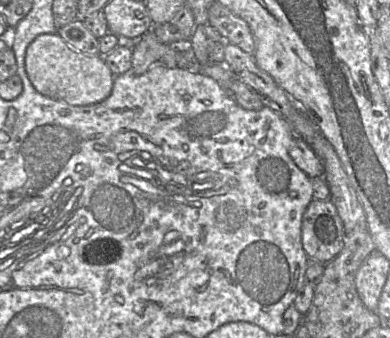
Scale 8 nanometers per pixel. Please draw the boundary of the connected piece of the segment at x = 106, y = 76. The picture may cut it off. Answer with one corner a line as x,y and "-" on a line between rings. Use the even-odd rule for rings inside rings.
58,33
39,35
27,48
25,70
34,88
53,100
74,106
93,105
107,99
115,75
101,54
91,56
72,49

